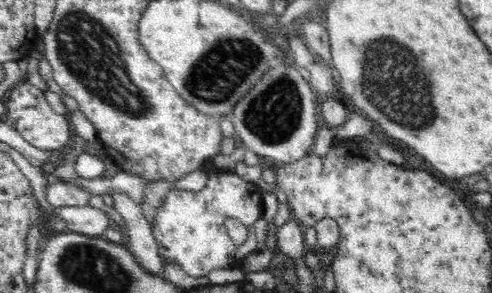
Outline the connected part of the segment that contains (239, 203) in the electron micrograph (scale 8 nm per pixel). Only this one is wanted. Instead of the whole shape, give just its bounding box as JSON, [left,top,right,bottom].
[153,169,263,277]

